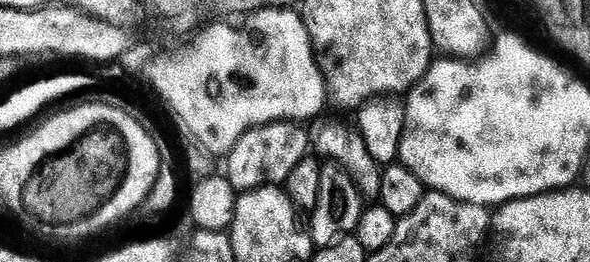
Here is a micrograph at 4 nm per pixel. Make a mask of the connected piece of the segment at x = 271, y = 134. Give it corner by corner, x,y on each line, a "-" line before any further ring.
273,121
259,129
249,129
227,154
228,165
224,169
234,190
239,193
285,184
288,175
298,167
312,151
312,133
302,123

